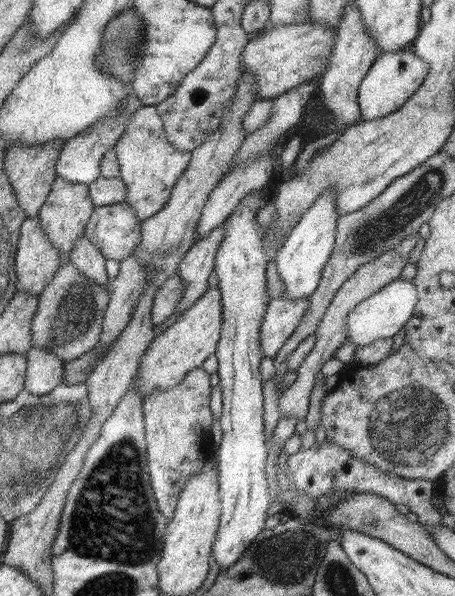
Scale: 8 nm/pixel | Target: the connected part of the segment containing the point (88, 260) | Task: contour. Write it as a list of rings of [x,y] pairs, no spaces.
[[[85,234],[73,242],[73,248],[70,250],[68,260],[85,278],[93,280],[95,284],[101,284],[105,290],[109,291],[110,278],[107,276],[104,267],[103,256],[85,238]]]

